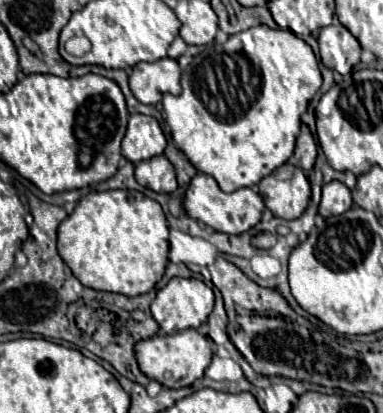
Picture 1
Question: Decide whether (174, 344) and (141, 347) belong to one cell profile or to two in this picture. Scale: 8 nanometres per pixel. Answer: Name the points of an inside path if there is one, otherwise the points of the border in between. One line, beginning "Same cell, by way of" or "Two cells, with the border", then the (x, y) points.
Same cell, by way of (165, 355), (144, 349)

